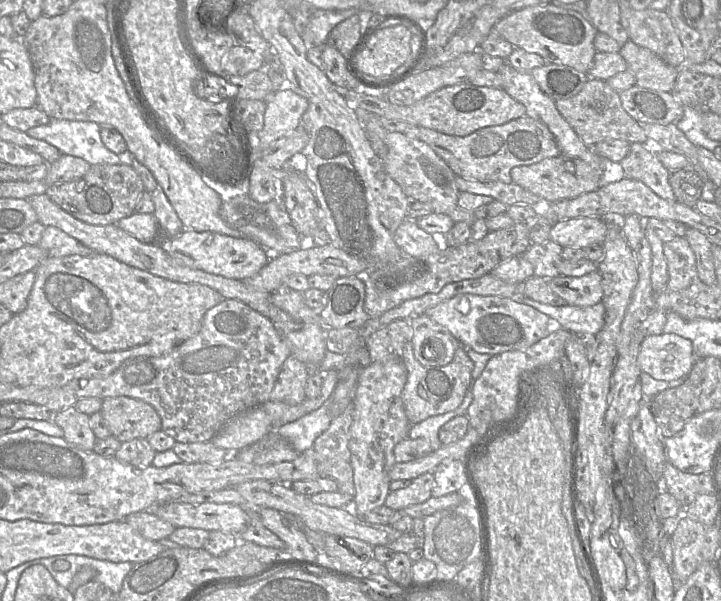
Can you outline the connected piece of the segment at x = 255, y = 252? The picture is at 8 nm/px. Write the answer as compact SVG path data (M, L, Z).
M184 229L175 238L159 243L171 257L188 267L236 280L257 274L272 257L270 252L250 238L235 238L211 231Z

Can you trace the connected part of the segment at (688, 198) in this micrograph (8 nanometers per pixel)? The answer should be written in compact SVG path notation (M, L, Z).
M691 165L670 171L669 183L675 195L675 200L688 207L695 207L702 197L705 181Z

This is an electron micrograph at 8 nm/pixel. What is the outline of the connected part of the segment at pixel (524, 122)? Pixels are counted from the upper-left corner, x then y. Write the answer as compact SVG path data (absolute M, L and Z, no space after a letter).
M527 115L497 126L488 126L467 136L452 136L413 125L408 122L379 116L381 125L389 132L399 132L405 136L428 144L440 156L453 172L469 180L481 182L512 182L511 170L517 166L538 163L545 158L561 154L556 140L546 125Z

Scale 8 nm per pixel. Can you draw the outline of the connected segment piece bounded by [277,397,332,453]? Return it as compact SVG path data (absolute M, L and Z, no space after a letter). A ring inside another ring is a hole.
M330 397L317 410L277 429L277 433L299 453L313 448L318 436L326 431L332 421Z

